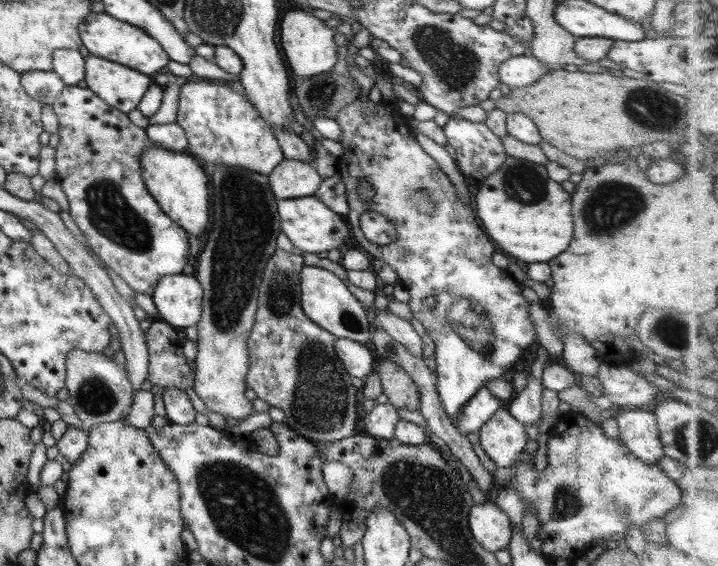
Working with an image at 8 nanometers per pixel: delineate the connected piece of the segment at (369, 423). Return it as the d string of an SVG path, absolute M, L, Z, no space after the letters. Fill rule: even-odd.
M375 402L364 418L364 432L373 438L395 439L394 431L400 419L398 409L393 404Z

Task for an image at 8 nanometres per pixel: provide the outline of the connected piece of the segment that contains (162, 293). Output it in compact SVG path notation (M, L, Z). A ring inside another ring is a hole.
M194 274L160 278L151 296L158 318L174 329L196 326L201 319L203 288Z

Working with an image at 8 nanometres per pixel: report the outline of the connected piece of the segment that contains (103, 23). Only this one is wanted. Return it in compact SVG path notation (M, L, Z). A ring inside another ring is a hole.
M104 12L88 14L88 17L80 23L79 34L82 44L86 46L92 56L118 62L122 66L131 67L132 70L138 70L146 76L166 71L169 56L154 38L142 29L121 22Z

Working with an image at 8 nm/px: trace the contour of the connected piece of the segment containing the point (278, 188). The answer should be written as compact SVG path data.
M286 158L267 177L277 201L312 196L323 181L310 162Z

